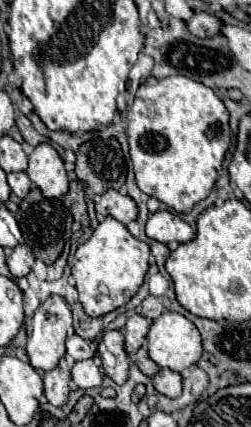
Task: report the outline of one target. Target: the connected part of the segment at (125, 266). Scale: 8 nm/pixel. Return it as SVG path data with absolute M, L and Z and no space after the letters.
M106 217L92 237L82 243L74 253L72 277L76 279L76 289L80 303L90 317L102 317L122 305L126 305L140 289L144 275L148 271L150 247L134 239L128 229L114 217Z

